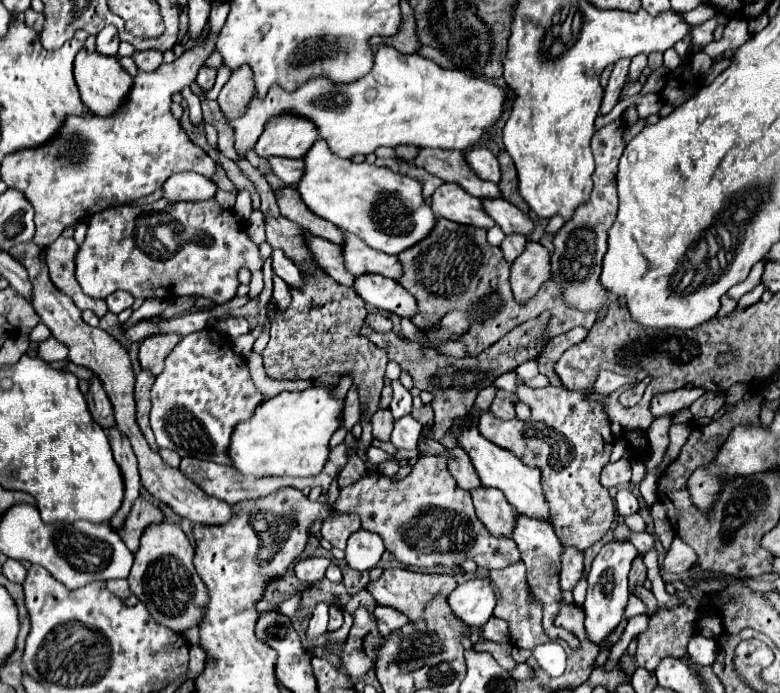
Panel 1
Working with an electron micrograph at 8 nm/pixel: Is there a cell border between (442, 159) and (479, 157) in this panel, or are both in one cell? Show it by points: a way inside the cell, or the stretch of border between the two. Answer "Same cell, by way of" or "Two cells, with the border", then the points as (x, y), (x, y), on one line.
Two cells, with the border (465, 151), (465, 159), (468, 161), (468, 166), (470, 166), (470, 168), (472, 168), (472, 170), (481, 179), (493, 182), (494, 184), (498, 185)

